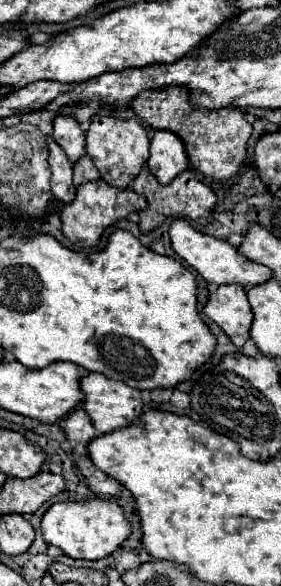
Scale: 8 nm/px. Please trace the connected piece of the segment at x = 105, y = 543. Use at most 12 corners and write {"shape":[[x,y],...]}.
{"shape":[[110,500],[58,502],[42,518],[46,544],[100,560],[132,534]]}

